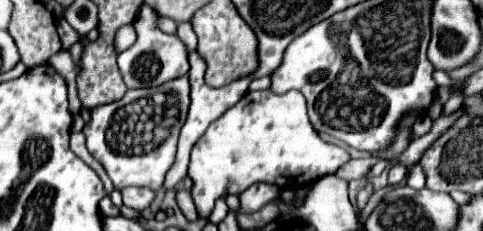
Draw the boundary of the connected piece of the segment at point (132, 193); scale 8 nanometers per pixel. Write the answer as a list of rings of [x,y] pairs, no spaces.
[[[122,188],[120,194],[122,194],[124,206],[134,210],[144,210],[154,200],[154,192],[148,188]]]

